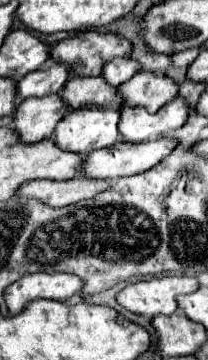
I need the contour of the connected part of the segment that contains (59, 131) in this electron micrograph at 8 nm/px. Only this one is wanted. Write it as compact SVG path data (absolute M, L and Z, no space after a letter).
M77 109L67 113L55 127L53 143L71 153L89 153L111 147L117 141L119 111Z

